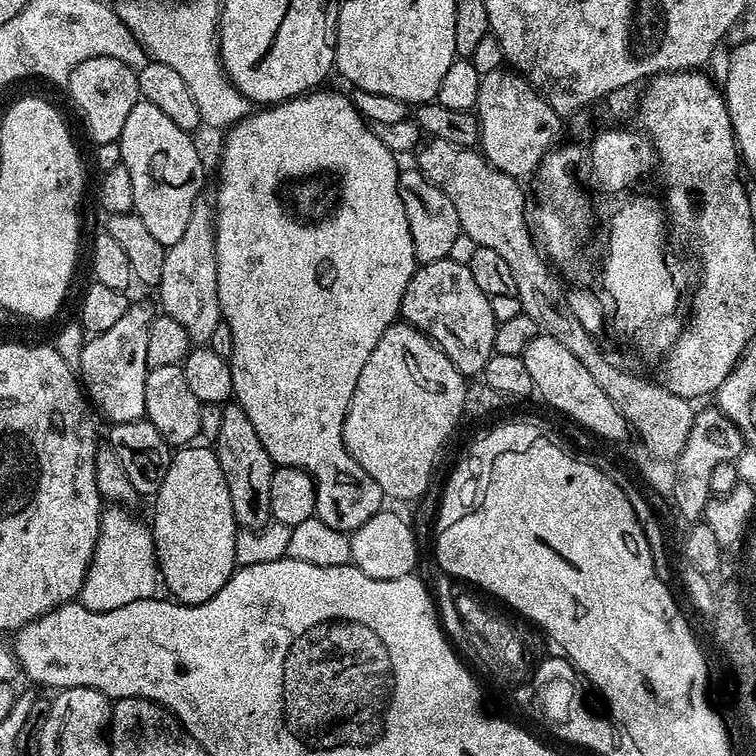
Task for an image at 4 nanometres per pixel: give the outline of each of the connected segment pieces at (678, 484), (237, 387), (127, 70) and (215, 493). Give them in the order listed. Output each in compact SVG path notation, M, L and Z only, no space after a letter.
M709 406L699 409L693 418L692 426L683 450L674 461L674 480L672 482L672 498L681 516L687 522L696 522L703 517L705 506L712 497L710 488L711 471L714 465L724 461L735 461L745 451L744 437L737 430L736 424L731 423L721 410Z
M313 90L305 92L304 95L296 96L292 100L282 100L279 104L261 107L227 129L225 136L228 137L225 138L224 149L220 152L220 185L216 188L216 200L214 199L217 292L222 320L229 324L230 331L233 335L233 354L230 363L232 365L232 395L235 403L240 404L242 410L246 410L246 415L249 416L250 422L254 426L254 431L258 433L258 438L261 440L262 446L266 446L266 454L270 454L273 464L281 468L300 468L303 472L309 472L312 479L315 480L315 516L322 522L326 522L326 526L331 526L333 530L351 534L358 530L358 526L362 526L362 522L370 522L370 518L374 518L374 514L381 511L383 504L380 503L385 503L386 497L382 489L378 486L378 482L374 482L374 478L370 478L370 474L366 474L366 470L362 470L362 466L358 466L358 462L354 462L354 458L346 450L346 446L344 445L346 410L350 406L350 398L354 398L354 386L358 386L358 374L362 374L362 366L366 366L366 361L370 359L370 354L374 350L374 346L378 346L378 342L382 338L384 331L391 324L397 323L398 317L400 316L400 307L402 306L402 294L406 294L406 286L410 282L410 278L416 273L418 261L414 254L414 238L410 238L410 222L406 222L406 210L402 206L400 191L396 188L401 174L401 169L399 167L396 168L396 160L398 160L397 153L390 151L376 137L375 131L370 127L368 121L360 115L356 105L352 103L347 95L343 96L340 92L324 91Z
M105 56L86 58L86 62L74 66L66 91L73 106L80 111L84 128L93 145L117 143L122 134L122 126L126 126L126 117L142 99L137 69L126 66L126 62L118 62L118 58Z
M180 446L173 451L166 478L162 478L162 486L154 497L156 505L152 508L152 520L150 519L159 579L163 587L164 584L168 587L167 595L182 604L201 604L214 598L214 594L226 586L238 567L235 558L238 525L234 518L234 506L230 506L230 490L226 486L222 466L211 447L196 447Z

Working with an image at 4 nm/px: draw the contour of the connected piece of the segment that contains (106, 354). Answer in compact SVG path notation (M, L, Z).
M129 303L121 320L115 326L110 326L110 330L95 333L82 350L78 369L82 387L91 407L97 413L100 411L112 424L134 422L144 416L149 369L146 362L146 342L148 325L153 316L154 312L146 305Z

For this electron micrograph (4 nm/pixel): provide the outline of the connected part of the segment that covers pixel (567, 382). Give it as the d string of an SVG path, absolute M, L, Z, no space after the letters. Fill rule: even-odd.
M538 334L530 346L526 346L523 357L526 370L530 370L535 395L540 395L554 411L569 416L574 423L581 424L586 431L604 440L624 440L630 436L628 423L624 421L618 406L606 398L602 386L594 382L590 370L586 370L586 366L582 366L582 362L578 362L578 358L574 358L566 346L562 346L562 342L554 342L554 338Z

